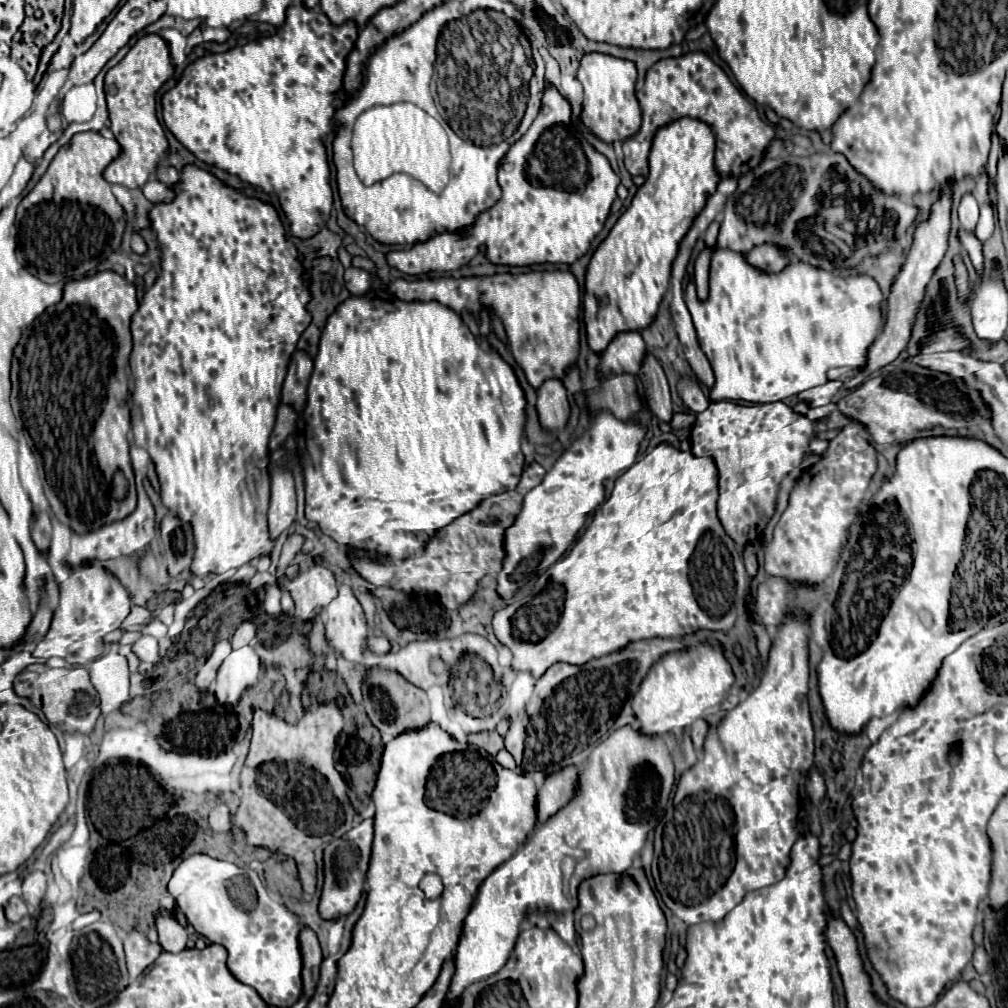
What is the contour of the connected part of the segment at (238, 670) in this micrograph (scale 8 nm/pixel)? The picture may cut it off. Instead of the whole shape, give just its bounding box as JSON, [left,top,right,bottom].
[215,646,259,706]

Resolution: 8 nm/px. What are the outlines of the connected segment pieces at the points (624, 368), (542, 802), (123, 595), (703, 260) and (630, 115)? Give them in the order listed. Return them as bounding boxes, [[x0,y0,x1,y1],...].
[[599,332,647,376],[537,766,577,824],[31,566,133,666],[693,250,711,300],[577,52,641,142]]

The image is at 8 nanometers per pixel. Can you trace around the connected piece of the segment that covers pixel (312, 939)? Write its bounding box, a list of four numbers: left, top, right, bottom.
[299,926,323,998]

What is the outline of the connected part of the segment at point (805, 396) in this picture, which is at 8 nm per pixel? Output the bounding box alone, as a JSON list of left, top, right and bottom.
[799,380,843,406]

